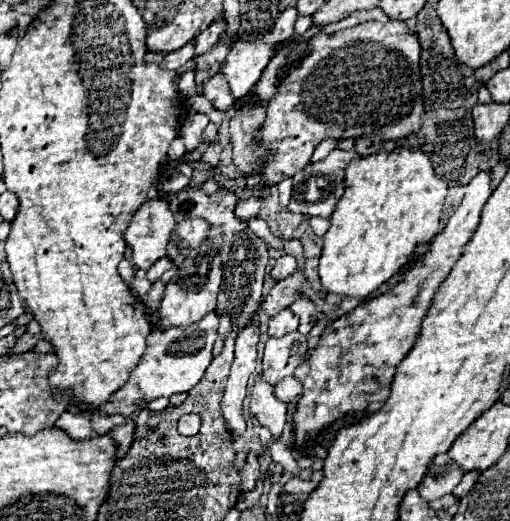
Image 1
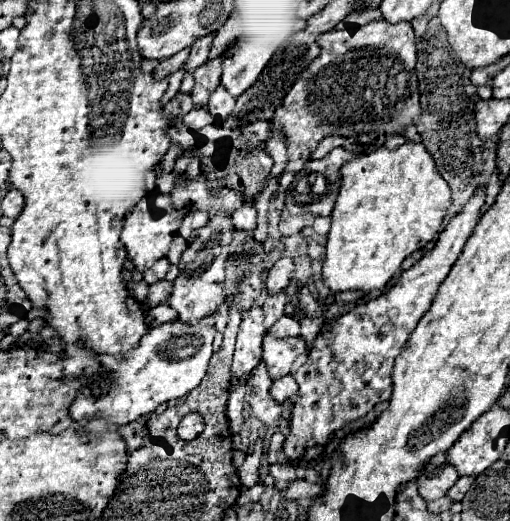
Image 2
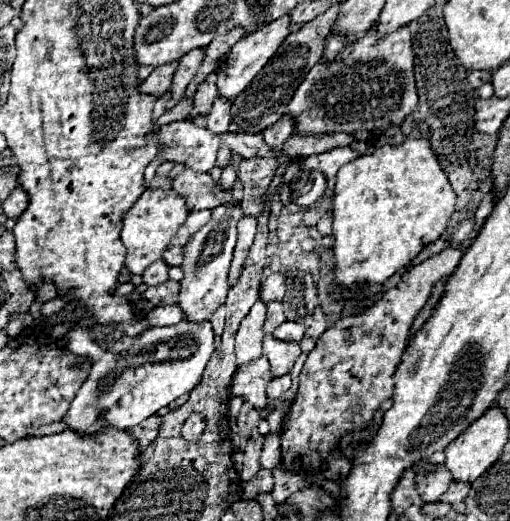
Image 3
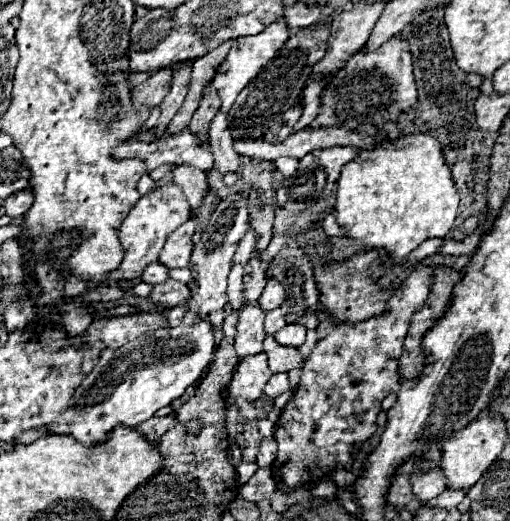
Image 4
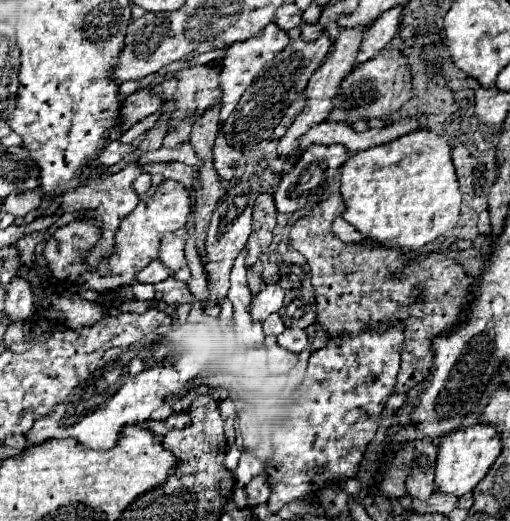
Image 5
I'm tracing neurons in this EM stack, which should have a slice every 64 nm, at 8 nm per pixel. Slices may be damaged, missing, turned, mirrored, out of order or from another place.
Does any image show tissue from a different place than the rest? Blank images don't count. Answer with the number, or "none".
none

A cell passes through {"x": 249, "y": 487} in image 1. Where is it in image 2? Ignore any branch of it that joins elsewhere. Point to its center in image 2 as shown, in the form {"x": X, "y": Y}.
{"x": 249, "y": 474}

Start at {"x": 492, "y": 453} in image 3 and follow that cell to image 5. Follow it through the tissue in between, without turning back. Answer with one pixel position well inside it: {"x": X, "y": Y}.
{"x": 465, "y": 456}

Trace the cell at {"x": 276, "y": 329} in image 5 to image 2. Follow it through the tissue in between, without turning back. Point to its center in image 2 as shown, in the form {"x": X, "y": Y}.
{"x": 274, "y": 306}

